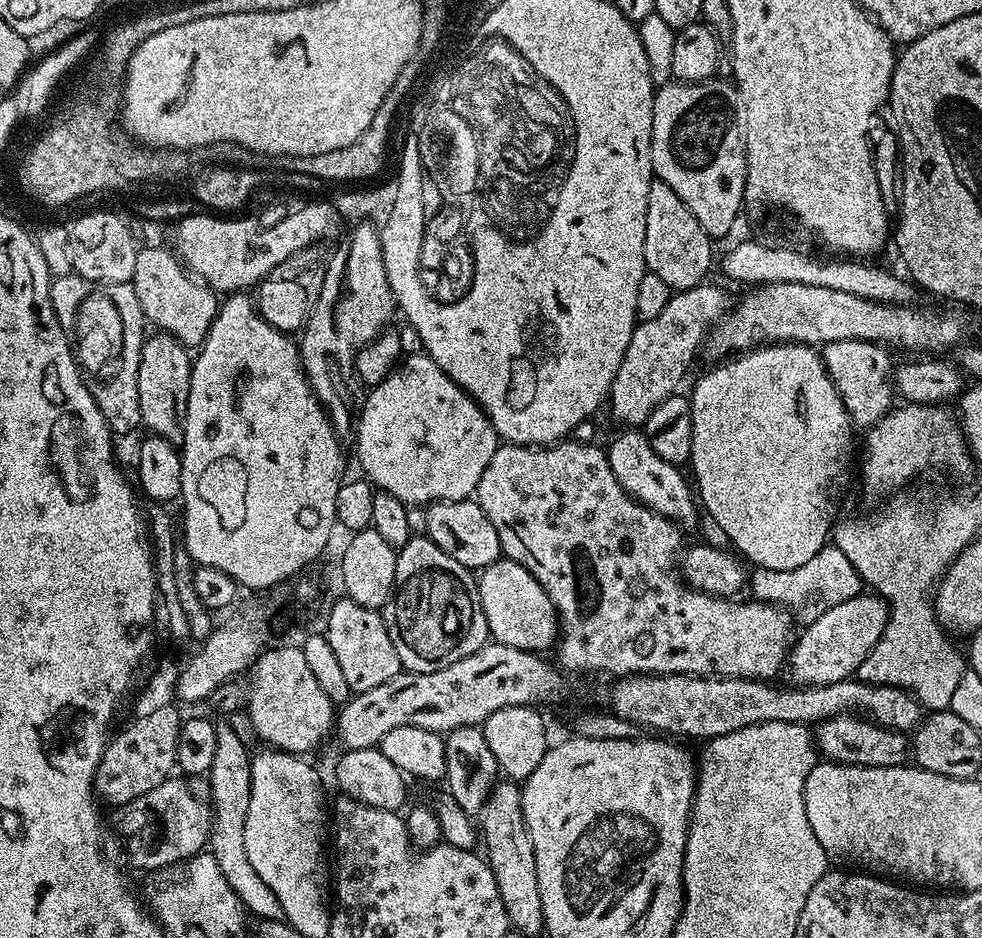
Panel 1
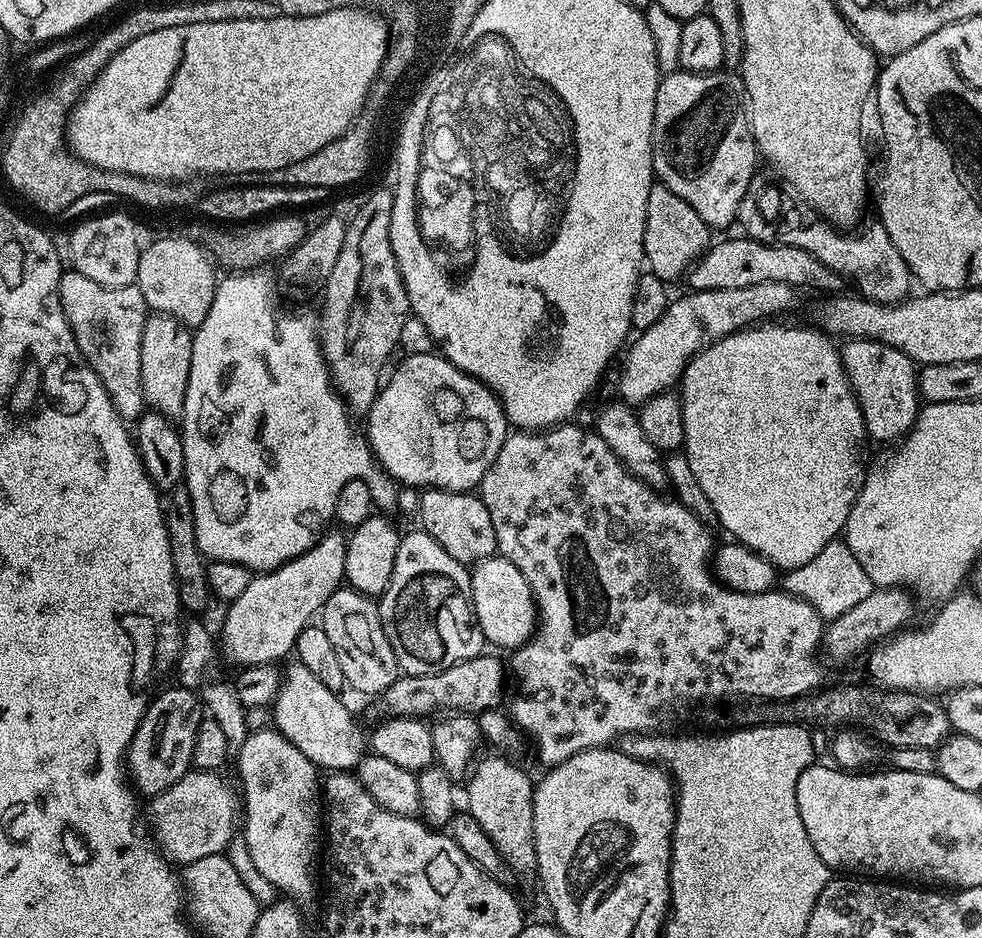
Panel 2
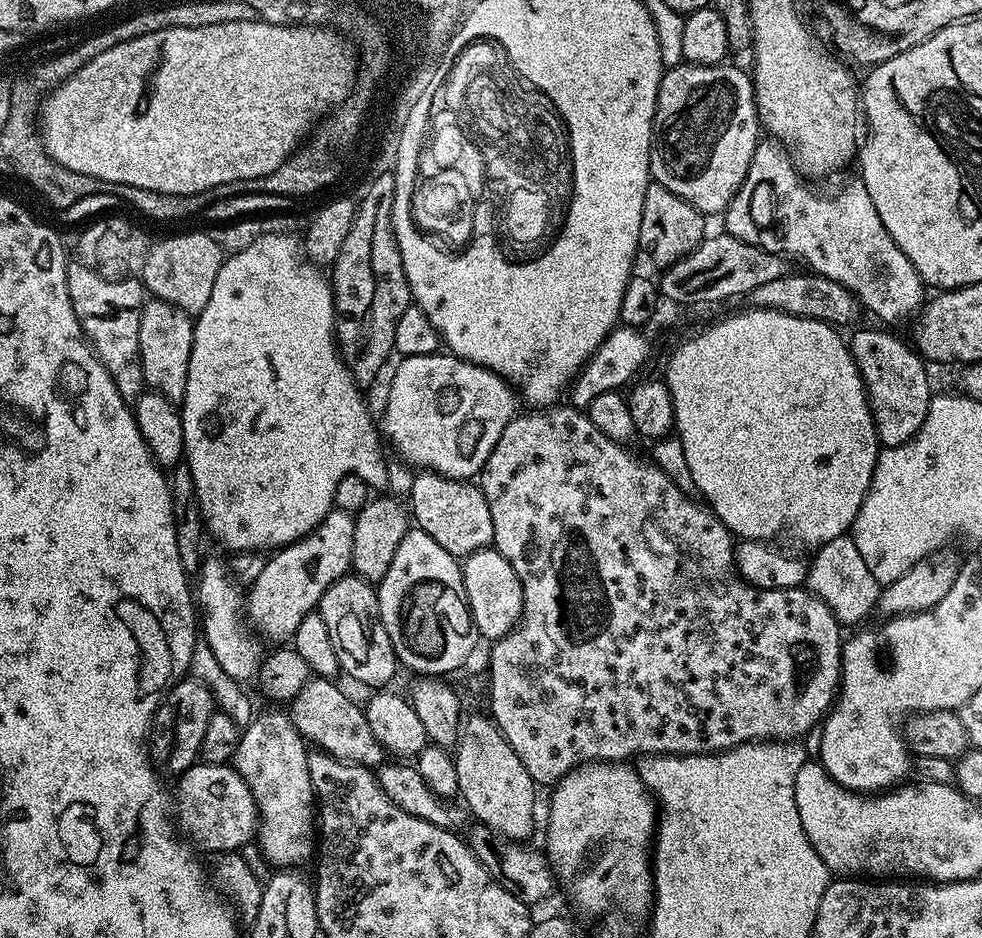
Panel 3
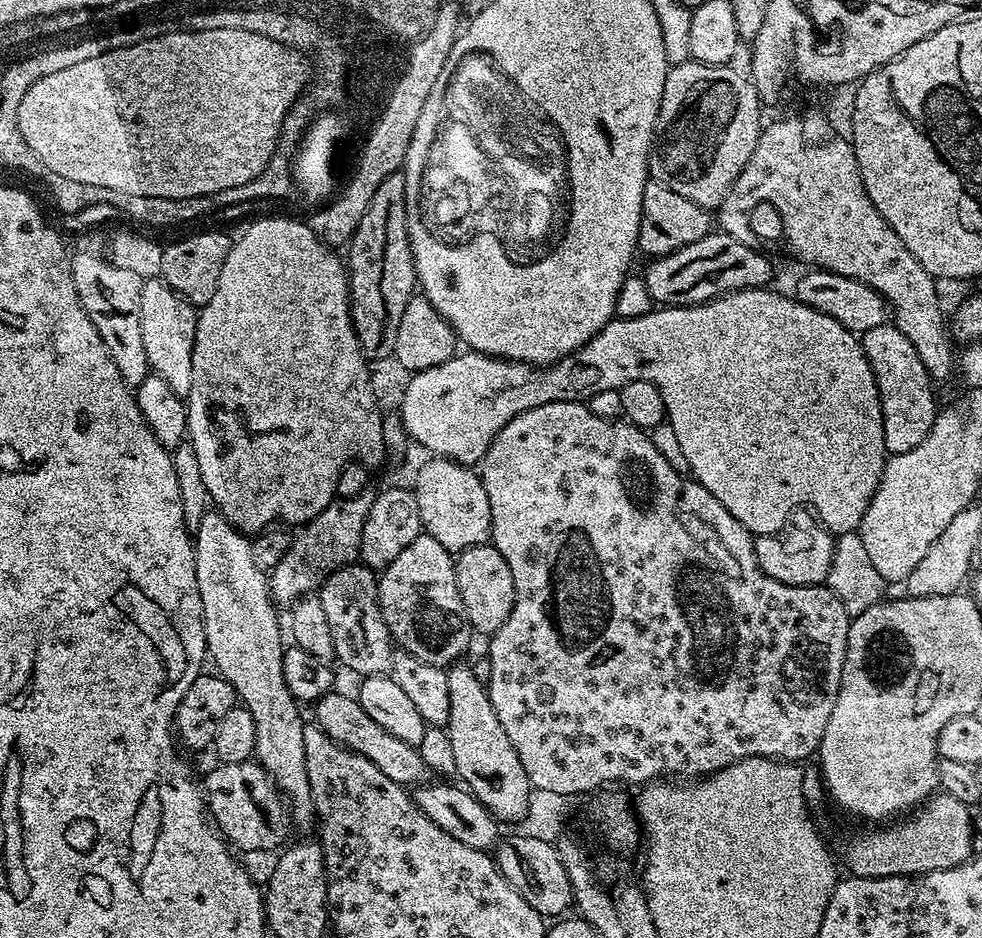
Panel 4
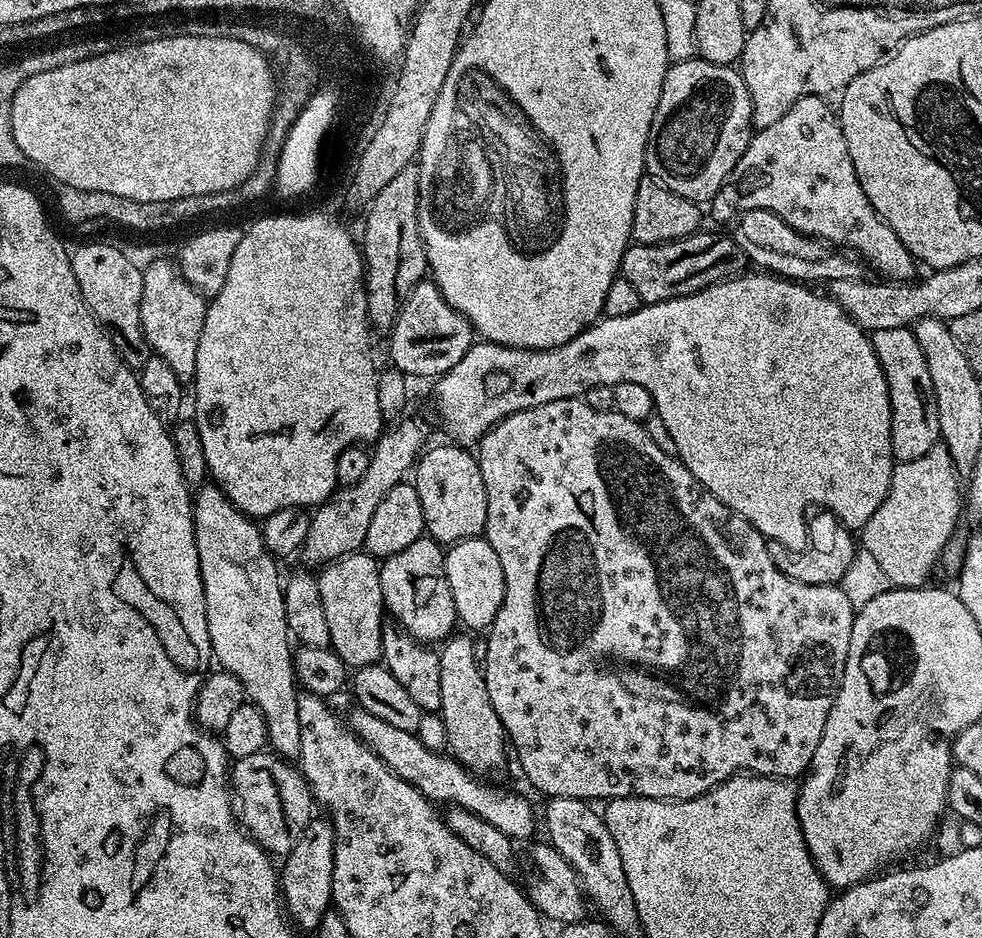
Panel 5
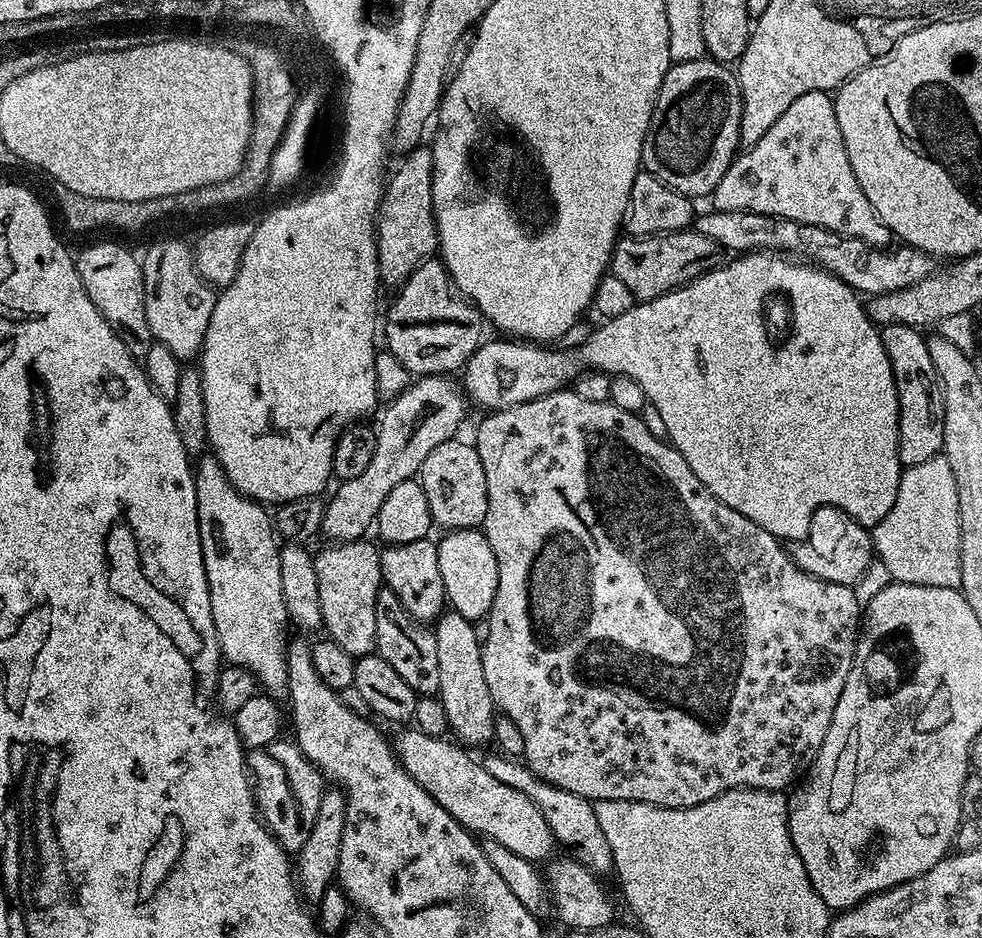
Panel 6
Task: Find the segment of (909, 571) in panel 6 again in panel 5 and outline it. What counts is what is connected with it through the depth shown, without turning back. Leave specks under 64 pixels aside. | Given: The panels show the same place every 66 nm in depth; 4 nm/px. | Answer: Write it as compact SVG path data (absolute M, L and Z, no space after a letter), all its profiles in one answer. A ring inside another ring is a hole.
M943 446L932 448L930 454L914 458L914 462L897 463L893 467L890 490L882 506L874 510L873 517L862 530L862 548L872 554L878 565L882 566L889 585L897 588L922 588L929 583L928 575L936 563L941 563L944 547L957 531L956 519L962 516L962 480L960 484L959 479L961 477L954 462Z

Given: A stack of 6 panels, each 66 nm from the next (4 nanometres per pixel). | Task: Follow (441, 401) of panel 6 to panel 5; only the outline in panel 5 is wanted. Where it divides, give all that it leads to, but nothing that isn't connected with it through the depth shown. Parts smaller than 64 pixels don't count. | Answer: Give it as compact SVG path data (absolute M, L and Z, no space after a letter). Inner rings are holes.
M401 419L380 433L368 457L366 474L349 488L337 487L327 500L323 501L311 513L310 530L306 534L306 542L302 549L302 557L308 564L323 566L349 556L351 552L359 552L366 542L366 530L370 530L370 521L374 518L374 510L394 486L405 479L404 476L413 471L418 457L425 451L428 440L428 428L420 420Z

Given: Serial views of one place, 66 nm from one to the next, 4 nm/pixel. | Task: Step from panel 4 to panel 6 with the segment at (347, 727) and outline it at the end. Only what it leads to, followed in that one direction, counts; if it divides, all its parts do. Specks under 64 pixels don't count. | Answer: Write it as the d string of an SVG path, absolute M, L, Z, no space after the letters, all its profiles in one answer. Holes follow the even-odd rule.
M415 726L409 728L409 732L398 733L396 740L394 736L396 759L422 786L422 790L426 790L426 794L430 794L430 798L434 798L434 802L438 802L438 806L442 806L442 810L446 810L446 814L450 814L463 828L467 828L477 837L502 842L502 846L514 850L514 854L522 854L522 858L527 860L544 862L553 855L552 831L550 826L546 826L546 818L542 818L538 806L534 806L530 797L514 790L514 786L506 786L506 782L498 782L498 778L494 778L494 774L486 771L479 759L475 760L468 753L471 751L467 747L442 736L422 734L422 730Z

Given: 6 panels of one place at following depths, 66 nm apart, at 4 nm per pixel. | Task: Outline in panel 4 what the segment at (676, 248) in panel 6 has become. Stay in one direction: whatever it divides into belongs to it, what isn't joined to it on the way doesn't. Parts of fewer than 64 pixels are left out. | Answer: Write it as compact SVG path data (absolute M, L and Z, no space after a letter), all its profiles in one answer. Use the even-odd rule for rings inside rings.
M719 230L709 231L707 236L698 238L698 242L690 242L690 246L682 246L682 250L674 250L665 256L655 257L652 264L642 272L644 289L657 305L673 308L686 308L689 304L707 304L727 292L741 292L744 288L763 288L772 276L772 264L756 248L743 244L740 236L731 236Z

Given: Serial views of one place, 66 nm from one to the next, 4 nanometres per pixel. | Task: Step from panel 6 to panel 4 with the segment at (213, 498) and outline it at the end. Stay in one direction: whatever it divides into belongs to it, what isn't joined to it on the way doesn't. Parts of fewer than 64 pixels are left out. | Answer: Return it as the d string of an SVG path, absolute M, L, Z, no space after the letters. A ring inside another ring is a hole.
M209 510L202 518L200 529L194 533L196 549L196 577L198 594L202 598L202 618L208 656L216 663L215 671L234 686L239 703L250 710L256 727L255 763L260 764L280 789L289 809L290 820L308 834L314 828L316 807L312 804L310 782L306 778L306 746L304 745L305 717L300 717L301 705L287 689L283 676L283 658L286 640L280 637L282 620L276 617L277 605L272 603L272 591L268 588L269 573L254 562L252 540L237 530L223 514Z

